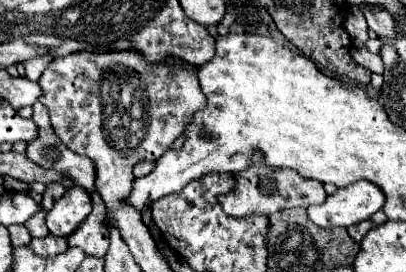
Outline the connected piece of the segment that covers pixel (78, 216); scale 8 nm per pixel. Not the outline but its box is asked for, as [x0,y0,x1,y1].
[46,185,92,237]

